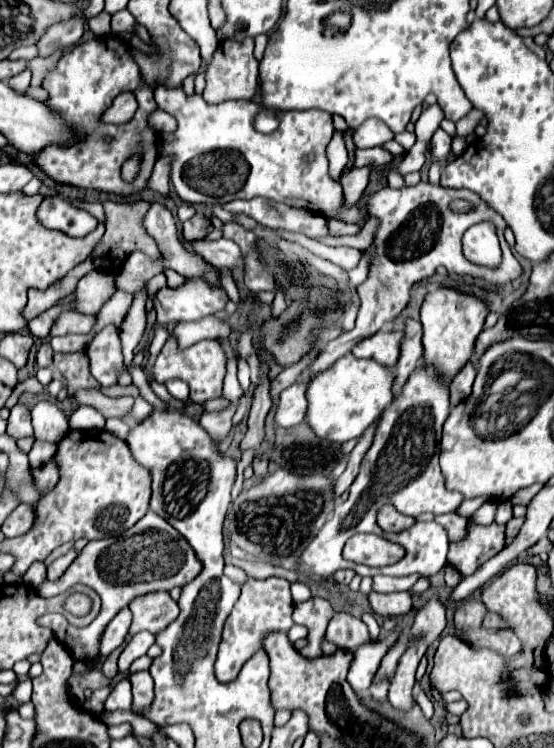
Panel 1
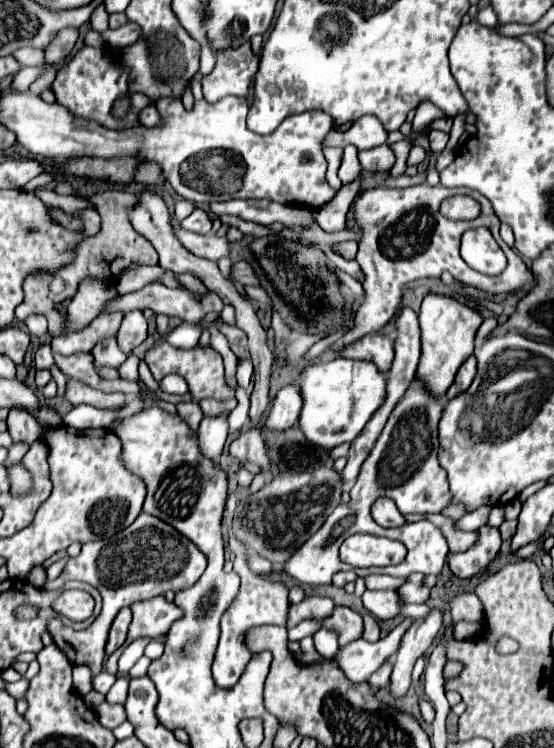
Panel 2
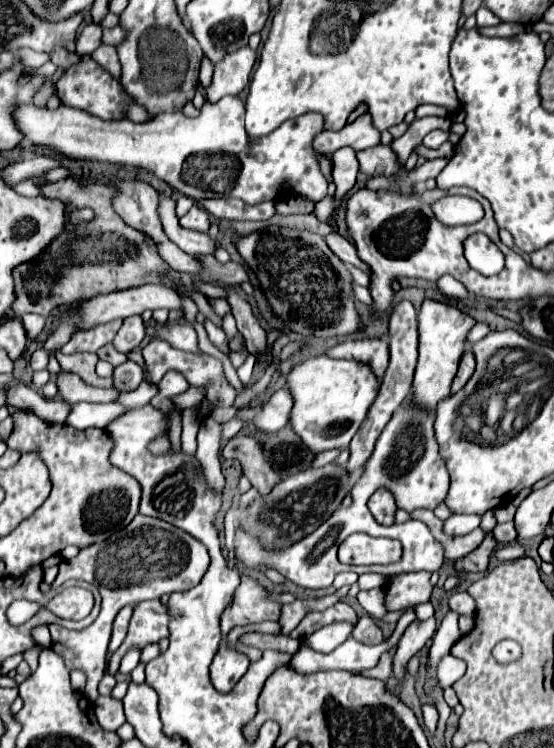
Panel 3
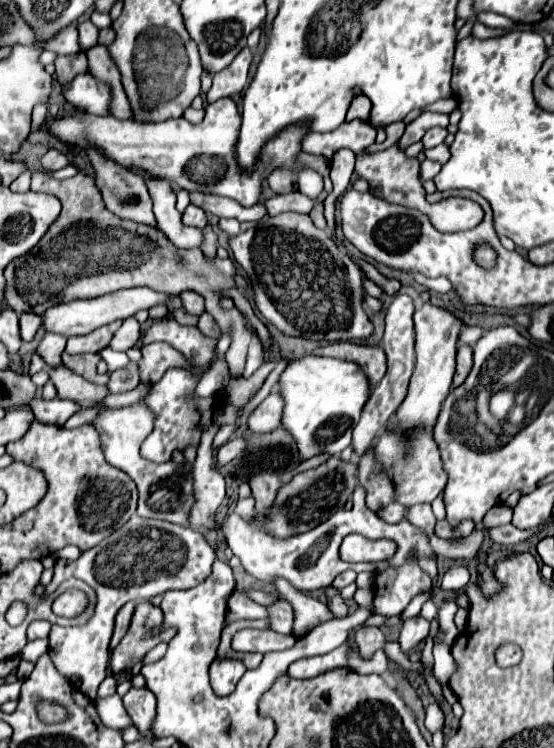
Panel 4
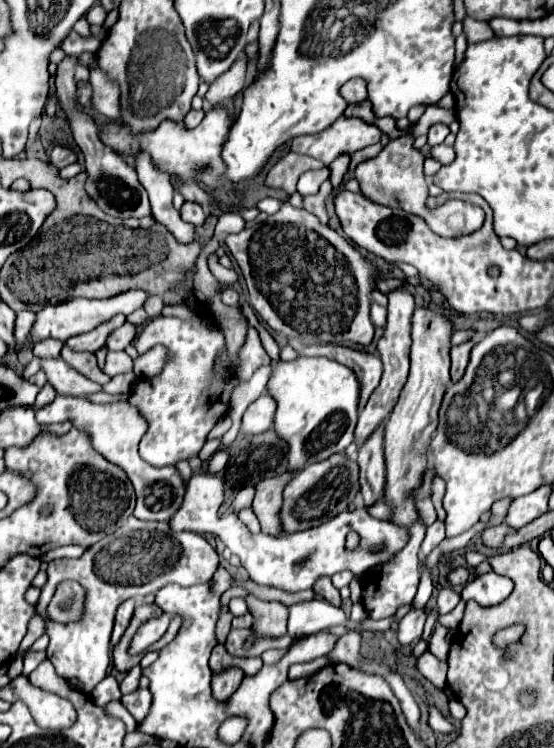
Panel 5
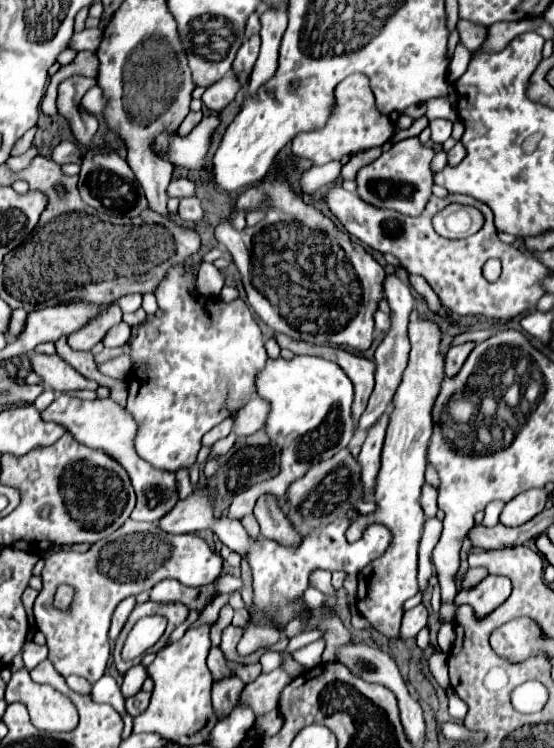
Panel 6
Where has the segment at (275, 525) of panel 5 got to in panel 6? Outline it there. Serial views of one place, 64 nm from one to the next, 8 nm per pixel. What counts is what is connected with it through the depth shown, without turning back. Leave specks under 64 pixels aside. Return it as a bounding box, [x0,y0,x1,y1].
[254,494,300,546]

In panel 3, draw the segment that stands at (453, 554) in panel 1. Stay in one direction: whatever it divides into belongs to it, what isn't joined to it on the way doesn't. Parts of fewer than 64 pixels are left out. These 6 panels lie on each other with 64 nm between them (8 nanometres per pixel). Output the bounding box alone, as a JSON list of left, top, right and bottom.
[454,532,498,574]

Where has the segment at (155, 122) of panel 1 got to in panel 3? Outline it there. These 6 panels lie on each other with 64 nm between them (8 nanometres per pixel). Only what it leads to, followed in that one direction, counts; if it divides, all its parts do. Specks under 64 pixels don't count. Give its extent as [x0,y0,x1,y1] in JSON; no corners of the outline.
[126,106,152,122]

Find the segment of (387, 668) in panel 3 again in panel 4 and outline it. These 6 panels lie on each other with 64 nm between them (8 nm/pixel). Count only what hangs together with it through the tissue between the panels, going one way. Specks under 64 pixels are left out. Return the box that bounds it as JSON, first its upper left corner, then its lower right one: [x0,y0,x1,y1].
[350,650,388,674]

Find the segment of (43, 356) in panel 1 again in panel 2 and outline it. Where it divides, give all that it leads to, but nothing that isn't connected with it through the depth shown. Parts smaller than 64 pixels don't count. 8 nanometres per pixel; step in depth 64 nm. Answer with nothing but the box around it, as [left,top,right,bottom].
[34,344,54,370]

